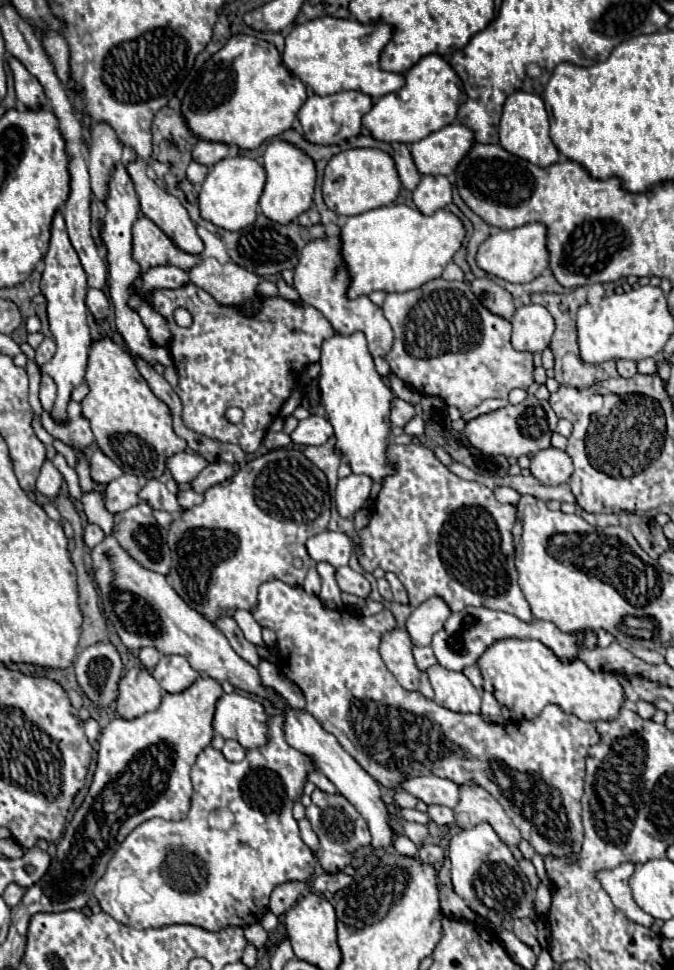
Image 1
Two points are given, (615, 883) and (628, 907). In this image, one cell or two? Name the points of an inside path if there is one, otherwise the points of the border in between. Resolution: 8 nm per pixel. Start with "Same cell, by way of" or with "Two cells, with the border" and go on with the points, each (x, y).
Same cell, by way of (618, 898)

